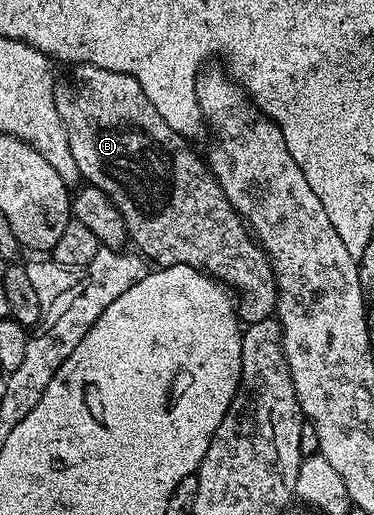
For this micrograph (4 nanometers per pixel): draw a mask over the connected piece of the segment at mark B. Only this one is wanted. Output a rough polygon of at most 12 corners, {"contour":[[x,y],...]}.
{"contour":[[133,76],[55,88],[80,179],[156,267],[272,317],[269,256]]}

